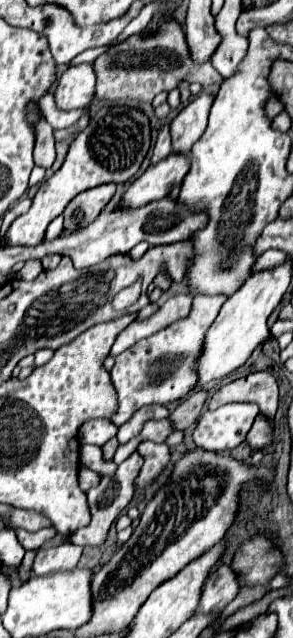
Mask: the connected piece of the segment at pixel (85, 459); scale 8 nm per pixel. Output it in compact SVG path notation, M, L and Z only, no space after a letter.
M89 444L81 446L81 464L99 472L101 476L113 475L118 467L113 460L106 461L97 446L89 446Z

